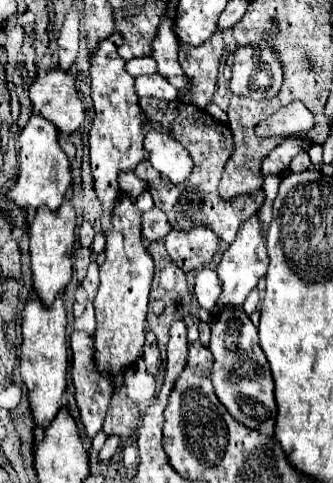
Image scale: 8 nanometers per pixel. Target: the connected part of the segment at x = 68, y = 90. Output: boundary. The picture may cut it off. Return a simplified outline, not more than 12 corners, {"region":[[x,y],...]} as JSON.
{"region":[[49,70],[31,84],[33,108],[61,134],[83,118],[75,78]]}

